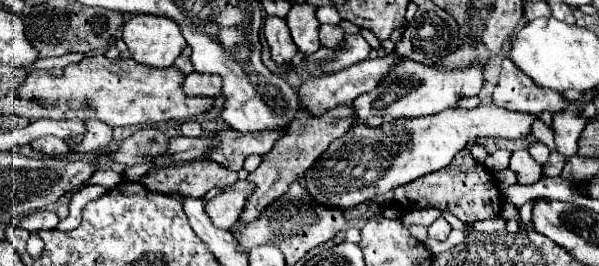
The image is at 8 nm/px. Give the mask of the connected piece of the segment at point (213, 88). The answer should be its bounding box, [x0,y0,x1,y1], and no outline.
[184,71,222,97]

